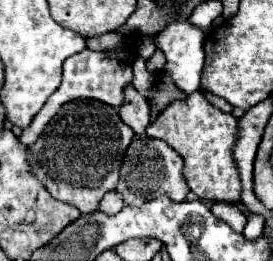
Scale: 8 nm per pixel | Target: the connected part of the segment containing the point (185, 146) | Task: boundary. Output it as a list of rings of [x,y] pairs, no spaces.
[[[192,92],[184,100],[172,102],[148,126],[146,134],[150,138],[160,138],[168,142],[182,156],[182,176],[198,198],[228,204],[240,202],[240,174],[232,154],[238,138],[238,120],[232,114],[224,114],[214,108],[202,92]]]

